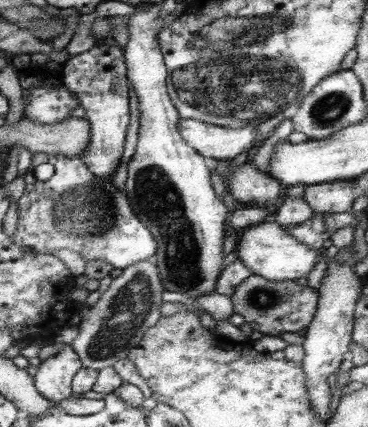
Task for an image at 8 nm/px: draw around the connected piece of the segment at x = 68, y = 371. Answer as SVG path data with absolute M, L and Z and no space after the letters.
M55 342L54 346L59 347L57 354L46 358L38 366L37 373L32 377L34 378L34 385L42 396L47 398L49 402L58 405L61 400L71 398L71 380L74 380L74 376L78 374L78 370L82 367L82 361L78 354L74 352L72 345Z

